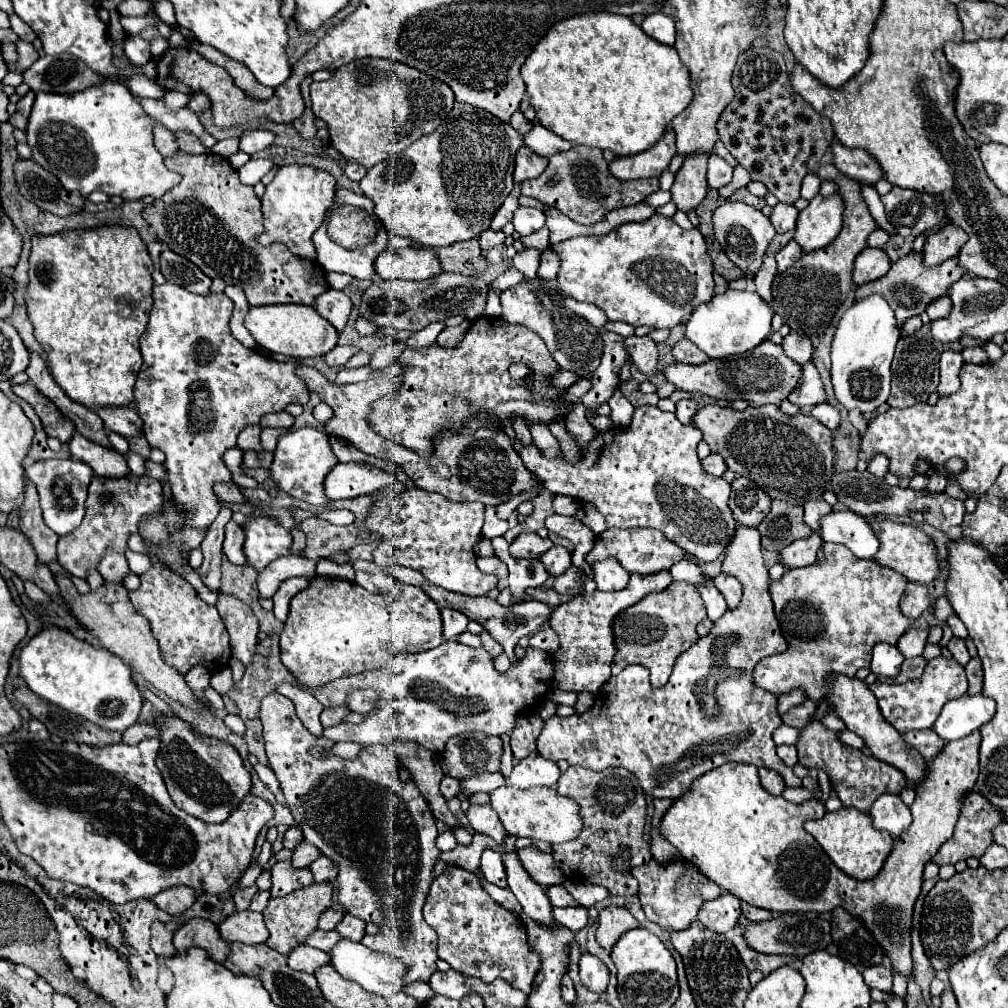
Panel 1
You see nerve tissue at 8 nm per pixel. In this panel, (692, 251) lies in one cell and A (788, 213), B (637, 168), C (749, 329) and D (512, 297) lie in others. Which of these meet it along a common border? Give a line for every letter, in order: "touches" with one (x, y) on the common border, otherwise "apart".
A: apart
B: apart
C: touches (698, 306)
D: touches (557, 288)

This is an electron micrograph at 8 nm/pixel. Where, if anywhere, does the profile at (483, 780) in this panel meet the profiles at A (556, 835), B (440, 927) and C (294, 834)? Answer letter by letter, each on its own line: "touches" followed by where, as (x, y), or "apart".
A: touches (497, 787)
B: apart
C: apart

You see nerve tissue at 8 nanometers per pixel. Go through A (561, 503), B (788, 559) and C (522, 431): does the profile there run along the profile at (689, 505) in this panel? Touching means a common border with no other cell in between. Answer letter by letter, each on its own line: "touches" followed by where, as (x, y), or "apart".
A: touches (570, 496)
B: apart
C: touches (522, 443)

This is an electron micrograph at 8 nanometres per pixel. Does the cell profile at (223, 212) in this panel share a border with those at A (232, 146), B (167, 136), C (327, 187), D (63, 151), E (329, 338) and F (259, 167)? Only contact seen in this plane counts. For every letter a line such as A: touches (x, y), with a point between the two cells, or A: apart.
A: touches (219, 154)
B: touches (171, 155)
C: touches (292, 252)
D: touches (171, 170)
E: touches (282, 303)
F: touches (241, 181)

